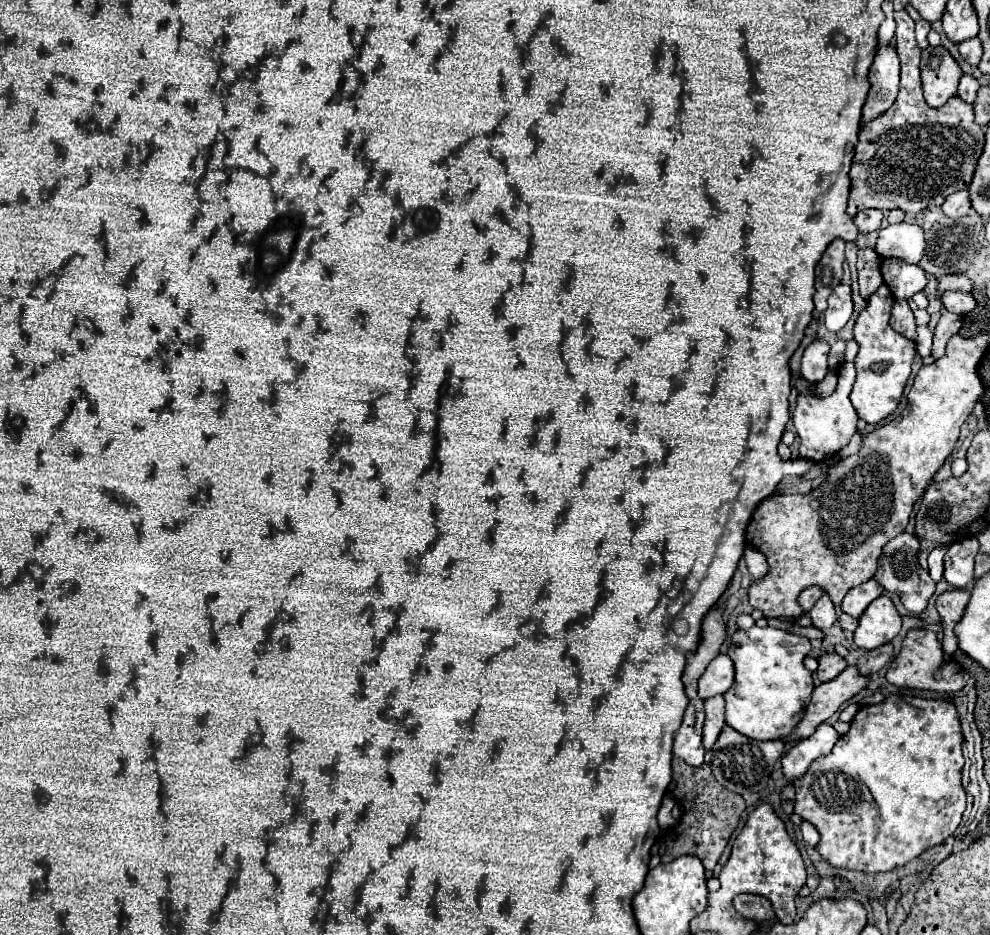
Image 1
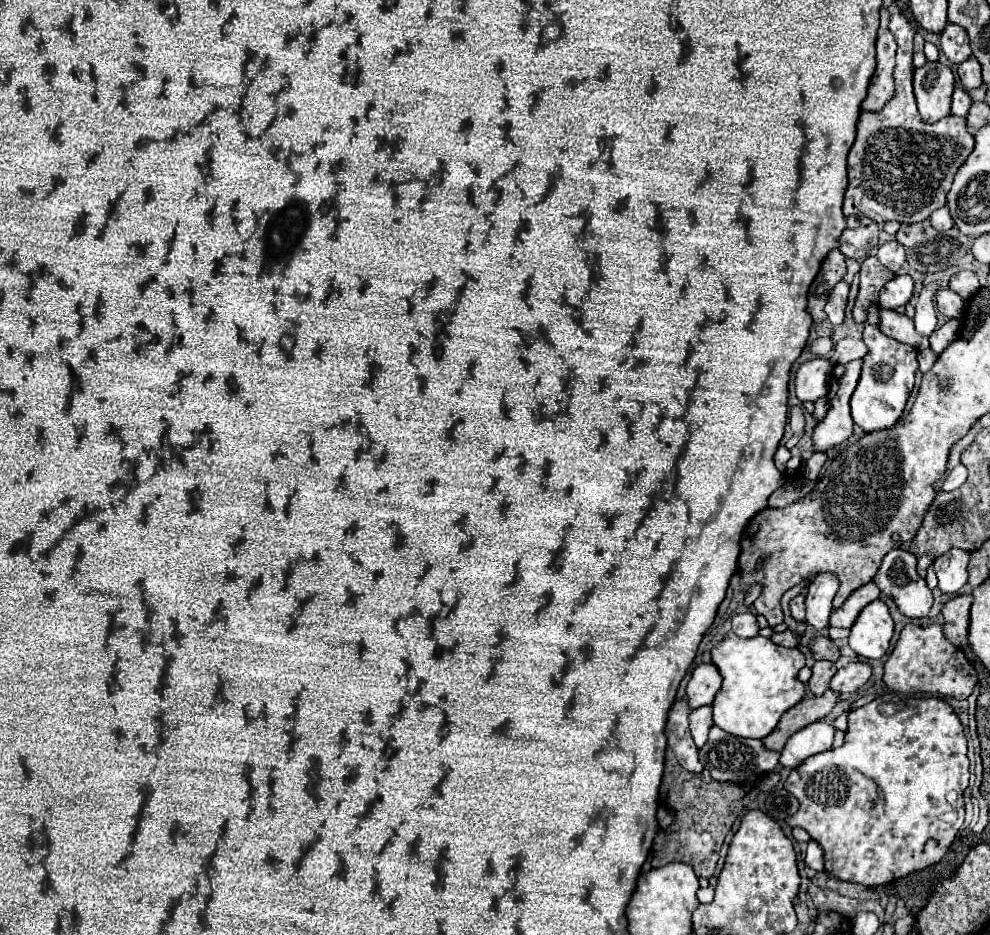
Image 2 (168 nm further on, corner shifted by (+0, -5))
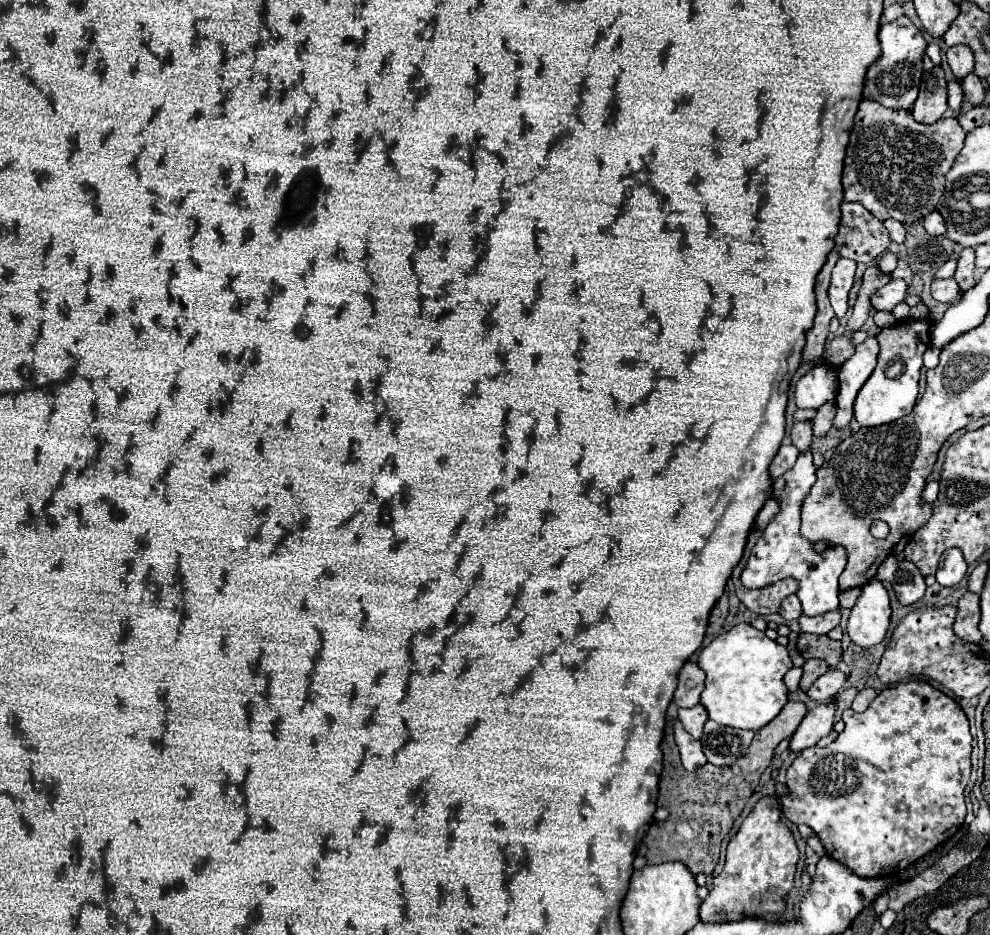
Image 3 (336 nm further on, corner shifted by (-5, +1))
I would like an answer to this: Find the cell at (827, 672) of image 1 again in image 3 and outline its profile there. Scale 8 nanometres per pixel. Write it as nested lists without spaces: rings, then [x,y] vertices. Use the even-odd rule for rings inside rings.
[[[805,660],[805,664],[803,664],[803,676],[801,676],[801,682],[799,682],[799,688],[805,692],[805,690],[809,690],[811,688],[811,684],[819,678],[819,676],[823,676],[825,672],[829,670],[829,666],[823,662],[823,660]]]

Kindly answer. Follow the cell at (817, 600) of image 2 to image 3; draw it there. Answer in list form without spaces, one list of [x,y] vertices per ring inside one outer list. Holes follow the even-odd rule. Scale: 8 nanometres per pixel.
[[[811,452],[799,454],[795,466],[787,470],[773,482],[771,496],[779,502],[779,514],[767,524],[763,536],[751,550],[747,566],[741,572],[741,582],[745,588],[763,588],[775,584],[783,578],[797,580],[797,598],[801,600],[805,616],[821,616],[829,610],[839,608],[839,576],[847,564],[847,552],[841,546],[829,546],[823,552],[815,552],[813,542],[805,540],[799,532],[801,526],[801,506],[807,498],[811,486],[815,484],[815,466]]]

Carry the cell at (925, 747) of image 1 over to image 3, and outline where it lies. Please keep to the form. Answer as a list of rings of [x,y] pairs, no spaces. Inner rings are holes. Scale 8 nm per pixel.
[[[909,680],[903,684],[897,684],[893,688],[883,690],[865,712],[857,714],[851,708],[843,712],[843,722],[845,722],[845,730],[825,748],[807,748],[801,750],[797,754],[797,758],[793,760],[793,764],[787,770],[787,782],[785,786],[789,788],[789,792],[785,796],[781,796],[781,810],[785,814],[787,820],[791,820],[793,824],[807,824],[823,842],[827,854],[831,858],[835,858],[837,862],[845,864],[849,870],[853,870],[857,876],[861,878],[877,878],[877,876],[889,876],[909,864],[913,864],[915,860],[919,860],[921,856],[925,856],[927,852],[931,852],[935,846],[939,846],[941,842],[945,842],[947,838],[951,838],[957,828],[963,824],[965,820],[965,798],[963,798],[963,790],[969,782],[969,774],[971,774],[971,732],[969,732],[969,720],[965,716],[965,712],[961,710],[961,706],[949,698],[947,694],[943,694],[941,690],[935,690],[933,686],[929,686],[925,680]]]

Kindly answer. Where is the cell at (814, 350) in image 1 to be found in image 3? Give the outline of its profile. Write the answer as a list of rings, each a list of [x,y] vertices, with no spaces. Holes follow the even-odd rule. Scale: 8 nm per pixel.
[[[817,364],[811,368],[795,386],[795,406],[819,408],[825,402],[835,402],[837,398],[837,372],[827,364]]]

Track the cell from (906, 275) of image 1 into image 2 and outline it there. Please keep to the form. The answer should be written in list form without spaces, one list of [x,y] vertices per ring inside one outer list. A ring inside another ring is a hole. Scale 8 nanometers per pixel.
[[[904,274],[904,276],[894,276],[880,292],[880,300],[878,300],[878,306],[880,308],[898,308],[898,306],[904,306],[908,304],[908,300],[912,298],[912,292],[914,292],[914,280],[912,276]]]

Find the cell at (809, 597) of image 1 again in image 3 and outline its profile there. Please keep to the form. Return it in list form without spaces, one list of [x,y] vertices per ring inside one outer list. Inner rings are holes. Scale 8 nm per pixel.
[[[795,594],[787,596],[787,598],[781,602],[781,606],[779,606],[779,614],[781,614],[785,620],[797,620],[797,618],[803,614],[803,610],[801,610],[801,602],[797,600]]]

